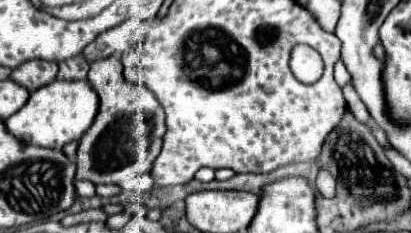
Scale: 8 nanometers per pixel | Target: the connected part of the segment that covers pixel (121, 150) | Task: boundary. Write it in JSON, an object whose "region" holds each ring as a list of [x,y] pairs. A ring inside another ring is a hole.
{"region":[[[112,55],[108,59],[102,59],[102,61],[96,61],[90,65],[90,71],[88,71],[88,83],[92,85],[92,89],[96,91],[98,99],[100,99],[100,107],[98,107],[98,115],[94,119],[94,123],[90,125],[90,129],[82,135],[80,139],[80,145],[78,145],[78,155],[76,155],[76,181],[78,179],[88,179],[92,181],[94,185],[98,183],[118,183],[122,181],[124,177],[128,177],[130,173],[146,173],[152,169],[152,163],[154,159],[158,157],[160,149],[162,149],[162,135],[166,131],[166,125],[164,125],[164,113],[158,105],[158,101],[154,99],[154,95],[144,87],[144,85],[134,85],[134,83],[128,83],[122,75],[122,63],[120,63],[120,55]],[[126,115],[152,115],[152,135],[154,135],[154,153],[152,153],[152,163],[150,163],[150,153],[144,153],[150,145],[148,143],[136,143],[138,137],[142,137],[142,133],[148,133],[146,125],[144,125],[144,131],[140,131],[140,135],[134,135],[132,129],[130,129],[130,121]]]}

